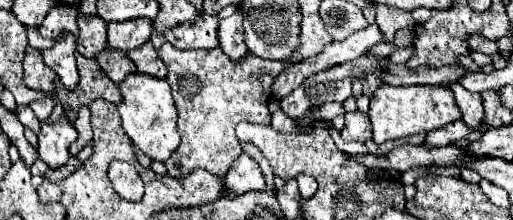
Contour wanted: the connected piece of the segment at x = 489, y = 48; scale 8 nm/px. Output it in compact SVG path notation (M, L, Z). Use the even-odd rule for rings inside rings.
M473 36L469 38L469 48L471 50L477 50L477 52L483 52L483 54L495 54L497 52L497 44L487 40L487 38L481 38L481 36Z

